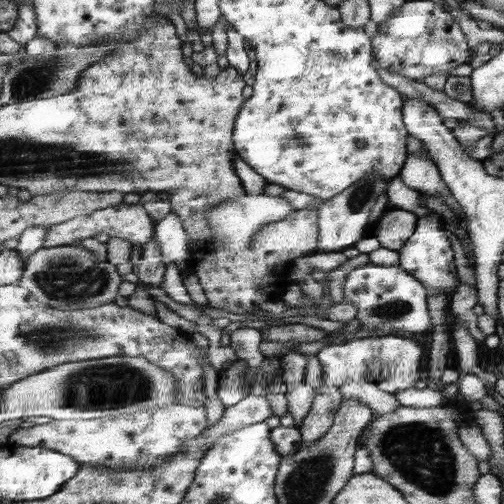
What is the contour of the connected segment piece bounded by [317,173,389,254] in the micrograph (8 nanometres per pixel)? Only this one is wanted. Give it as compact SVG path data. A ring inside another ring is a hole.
M369 173L346 192L325 201L317 210L319 214L320 238L317 252L329 254L355 247L355 244L370 234L369 216L381 194L386 194L389 179L382 173Z

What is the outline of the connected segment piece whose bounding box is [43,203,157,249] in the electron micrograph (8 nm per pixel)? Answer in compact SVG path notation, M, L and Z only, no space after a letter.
M119 204L115 207L105 208L93 212L88 216L79 216L65 223L55 224L48 228L48 234L43 244L45 248L59 246L81 246L80 243L87 238L95 238L97 234L108 235L109 238L123 238L129 240L133 245L138 245L142 249L154 238L156 222L154 218L147 213L147 210L141 204L127 205Z

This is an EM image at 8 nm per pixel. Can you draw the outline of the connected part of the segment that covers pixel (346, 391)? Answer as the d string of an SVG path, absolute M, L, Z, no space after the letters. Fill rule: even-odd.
M355 381L340 386L344 399L359 399L373 409L376 416L389 414L399 407L397 396L385 392L377 383Z

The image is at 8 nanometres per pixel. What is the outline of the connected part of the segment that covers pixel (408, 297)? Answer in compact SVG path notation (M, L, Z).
M372 263L353 269L343 282L343 296L349 297L359 312L355 319L361 321L359 335L400 335L432 331L427 285L400 266L376 266Z

